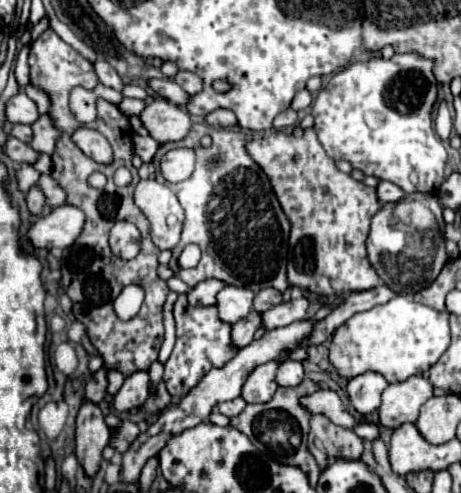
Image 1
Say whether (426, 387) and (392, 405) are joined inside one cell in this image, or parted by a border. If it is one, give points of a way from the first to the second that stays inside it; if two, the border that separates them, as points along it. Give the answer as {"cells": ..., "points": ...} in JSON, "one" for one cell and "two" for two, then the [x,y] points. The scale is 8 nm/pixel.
{"cells":"one","points":[[411,404]]}

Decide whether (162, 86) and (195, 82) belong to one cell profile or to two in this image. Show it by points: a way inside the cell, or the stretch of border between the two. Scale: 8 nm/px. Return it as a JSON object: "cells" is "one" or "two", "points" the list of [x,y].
{"cells":"two","points":[[173,79],[179,86],[181,86],[183,90],[185,90],[186,93],[189,93],[190,95]]}

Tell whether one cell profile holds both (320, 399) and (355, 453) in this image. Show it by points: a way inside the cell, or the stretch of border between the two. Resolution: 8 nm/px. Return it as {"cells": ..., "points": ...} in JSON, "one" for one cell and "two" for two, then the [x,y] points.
{"cells":"two","points":[[312,415],[322,414],[323,416],[329,418],[329,420],[333,422],[333,424],[337,424],[337,426],[342,426],[343,428],[352,429]]}

